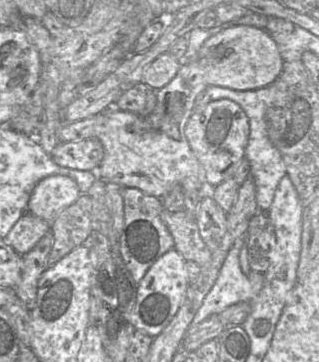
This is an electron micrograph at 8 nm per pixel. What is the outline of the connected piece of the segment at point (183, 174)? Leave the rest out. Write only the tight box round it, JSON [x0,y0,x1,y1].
[96,25,284,198]

